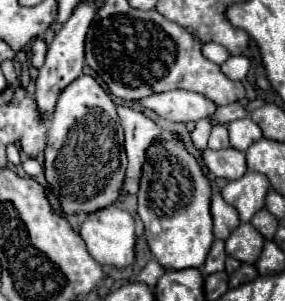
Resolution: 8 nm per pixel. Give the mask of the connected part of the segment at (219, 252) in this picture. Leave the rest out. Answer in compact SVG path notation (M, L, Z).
M214 241L212 243L212 249L206 257L206 263L202 267L204 275L210 275L210 273L218 273L218 271L224 271L224 261L226 261L226 251L224 251L224 241Z

